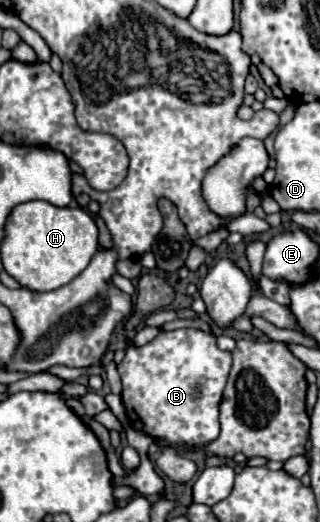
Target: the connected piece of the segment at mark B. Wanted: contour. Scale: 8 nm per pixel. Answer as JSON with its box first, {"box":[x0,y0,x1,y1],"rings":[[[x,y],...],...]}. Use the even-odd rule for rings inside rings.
{"box":[118,328,230,444],"rings":[[[180,328],[158,334],[152,342],[140,348],[126,348],[126,356],[118,366],[122,378],[122,402],[128,412],[132,428],[146,432],[152,438],[164,438],[172,444],[206,444],[220,434],[218,406],[222,390],[230,374],[230,352],[224,352],[216,344],[216,336],[198,328]]]}

